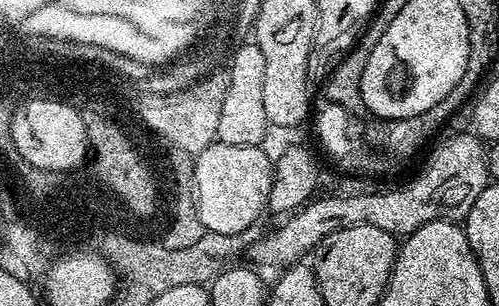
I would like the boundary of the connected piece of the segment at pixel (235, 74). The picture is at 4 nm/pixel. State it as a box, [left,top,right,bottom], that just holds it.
[216,44,270,146]

